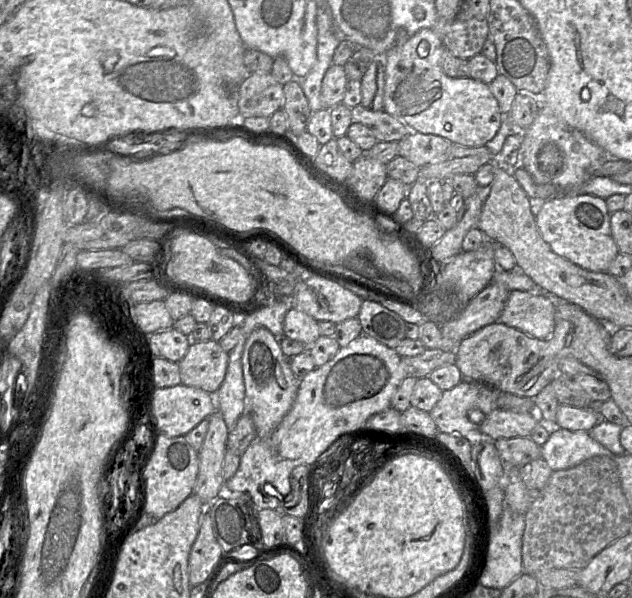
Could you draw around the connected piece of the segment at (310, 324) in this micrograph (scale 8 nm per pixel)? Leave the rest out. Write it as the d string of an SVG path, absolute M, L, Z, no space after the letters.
M290 307L283 321L283 336L311 346L320 336L318 322L304 312Z

